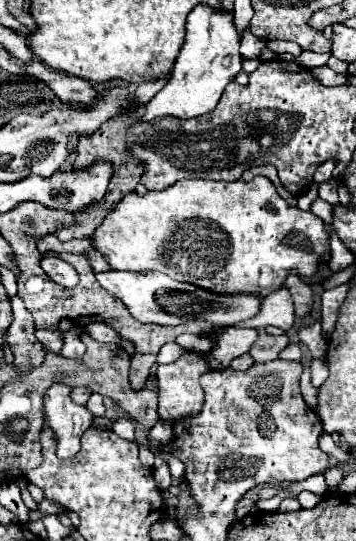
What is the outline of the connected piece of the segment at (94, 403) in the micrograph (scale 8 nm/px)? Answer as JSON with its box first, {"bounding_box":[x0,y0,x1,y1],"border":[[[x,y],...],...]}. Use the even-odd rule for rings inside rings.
{"bounding_box":[86,393,106,417],"border":[[[92,393],[90,399],[88,399],[88,403],[86,403],[86,407],[88,407],[96,417],[104,417],[104,415],[106,415],[106,407],[104,407],[104,403],[102,403],[102,395],[100,395],[100,393]]]}

